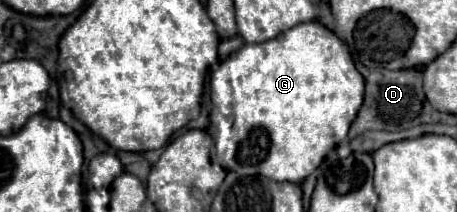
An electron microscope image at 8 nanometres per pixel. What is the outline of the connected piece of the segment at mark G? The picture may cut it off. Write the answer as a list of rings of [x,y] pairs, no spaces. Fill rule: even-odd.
[[[304,22],[304,24],[298,24],[298,26],[278,34],[272,40],[242,46],[238,52],[234,52],[230,58],[221,62],[218,70],[212,73],[210,88],[212,110],[208,131],[215,141],[216,161],[220,166],[224,170],[234,170],[234,172],[246,174],[246,176],[264,176],[264,178],[270,178],[270,180],[276,180],[276,182],[294,182],[294,184],[300,184],[306,176],[310,176],[322,164],[326,154],[346,138],[348,128],[350,128],[352,120],[356,118],[356,114],[362,106],[362,98],[364,98],[364,78],[356,70],[352,56],[346,50],[346,44],[334,32],[330,32],[326,26],[322,26],[320,22]]]

